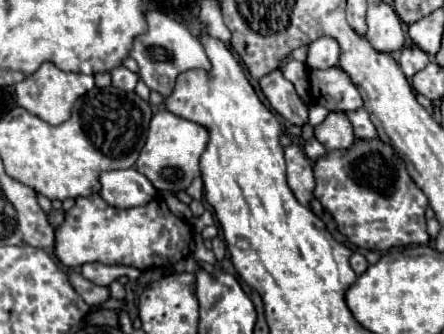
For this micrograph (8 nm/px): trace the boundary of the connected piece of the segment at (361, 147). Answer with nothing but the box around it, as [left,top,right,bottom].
[313,139,427,251]

